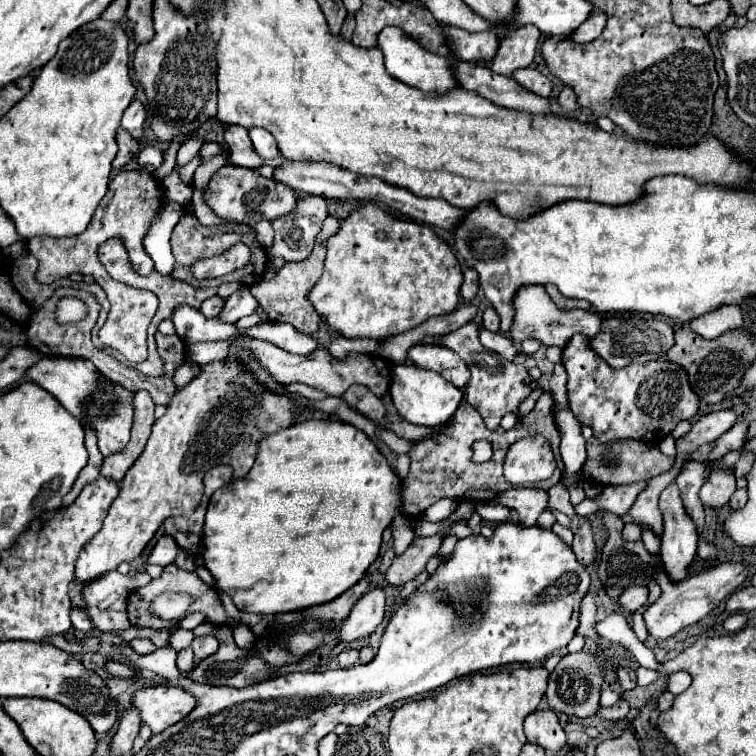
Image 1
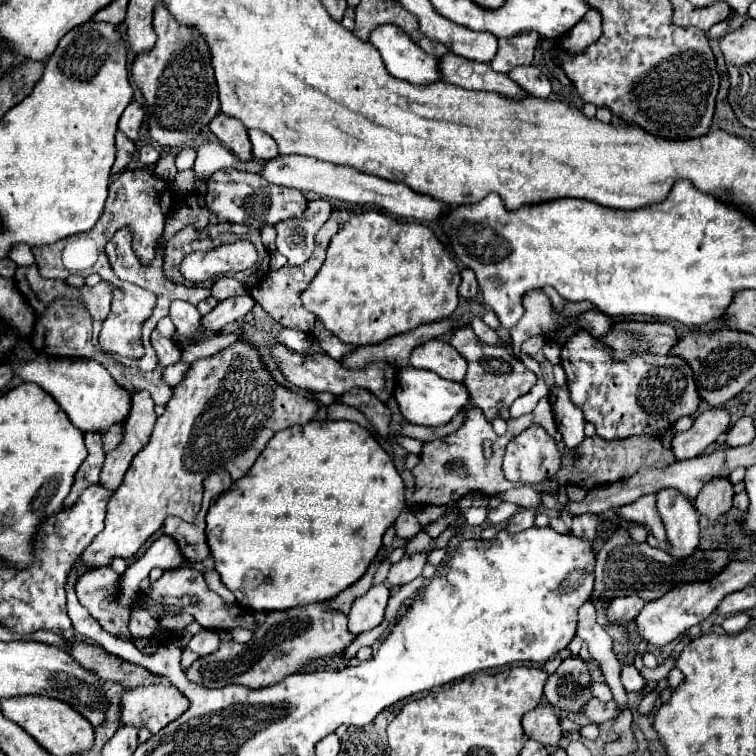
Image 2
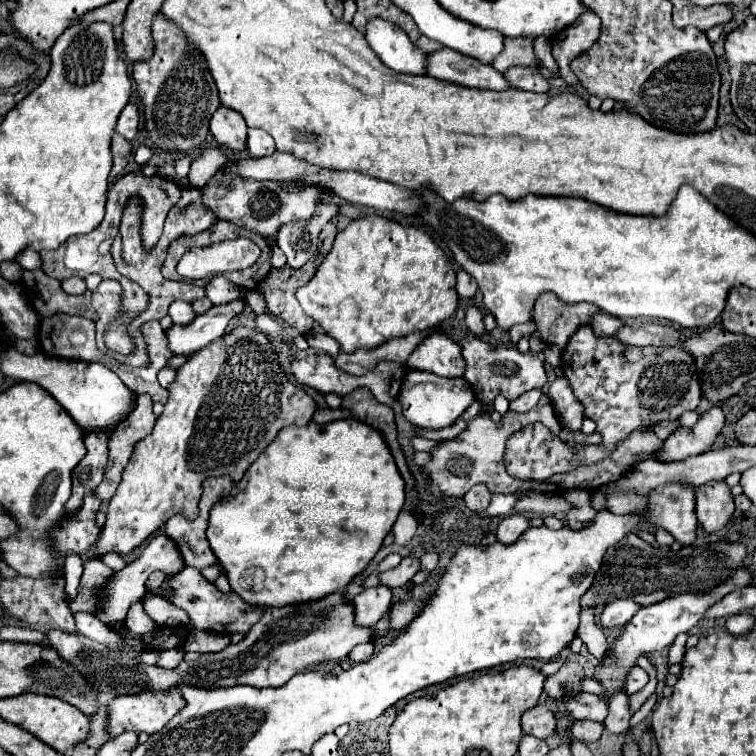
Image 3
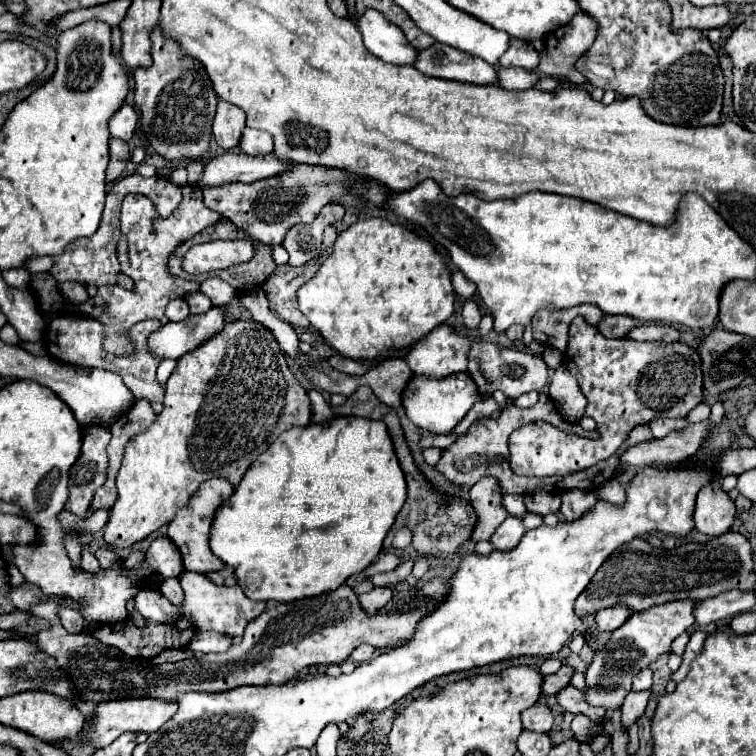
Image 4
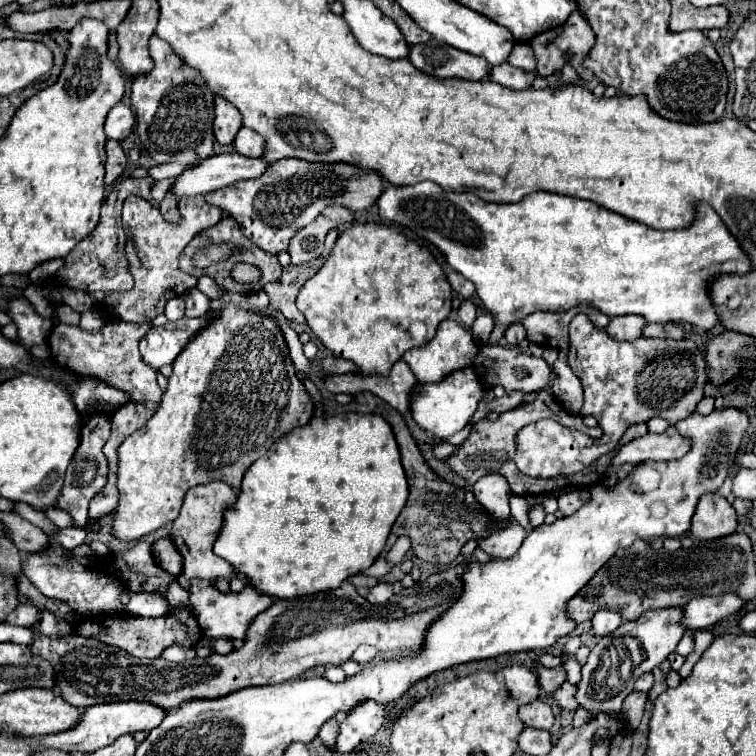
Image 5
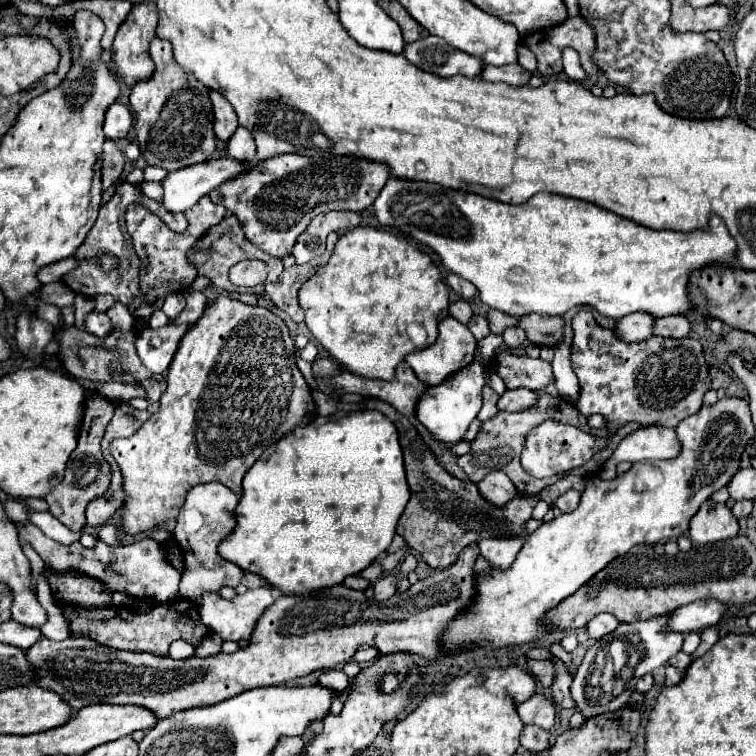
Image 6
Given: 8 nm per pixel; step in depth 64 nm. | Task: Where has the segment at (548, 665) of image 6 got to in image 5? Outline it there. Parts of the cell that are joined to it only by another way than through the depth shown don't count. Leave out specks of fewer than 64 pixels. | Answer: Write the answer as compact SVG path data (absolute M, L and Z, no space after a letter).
M536 664L536 670L538 674L538 682L540 686L546 690L546 692L554 692L564 680L566 680L566 670L564 666L556 666L556 668L546 668L542 664Z

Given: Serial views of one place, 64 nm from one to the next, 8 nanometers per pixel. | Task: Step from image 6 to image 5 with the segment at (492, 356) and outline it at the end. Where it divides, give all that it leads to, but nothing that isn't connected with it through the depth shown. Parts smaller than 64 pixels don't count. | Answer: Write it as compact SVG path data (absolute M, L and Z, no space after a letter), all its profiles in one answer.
M422 182L400 188L388 186L376 204L382 220L402 228L408 226L408 230L434 244L452 270L474 282L483 307L496 314L490 344L498 344L510 324L520 322L532 312L566 312L582 302L610 318L640 314L648 322L674 320L714 330L718 316L708 298L710 280L716 274L750 272L748 256L712 208L700 208L696 224L688 230L654 230L594 202L552 192L534 192L520 204L494 204L484 202L472 192L446 192L438 184Z

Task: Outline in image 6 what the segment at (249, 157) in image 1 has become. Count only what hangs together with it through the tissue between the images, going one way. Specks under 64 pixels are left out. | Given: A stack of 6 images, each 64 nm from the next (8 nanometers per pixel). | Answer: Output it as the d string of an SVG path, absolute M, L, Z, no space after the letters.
M210 90L210 100L214 106L214 132L220 140L228 140L228 136L232 136L232 132L238 128L238 116L232 108L232 104L228 104L226 96L218 90Z

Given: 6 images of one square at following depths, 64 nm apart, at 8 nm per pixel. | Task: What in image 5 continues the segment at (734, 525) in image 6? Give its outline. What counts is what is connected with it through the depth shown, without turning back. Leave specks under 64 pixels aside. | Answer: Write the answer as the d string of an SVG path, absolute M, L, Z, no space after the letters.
M712 492L710 496L702 496L700 504L696 506L696 514L692 516L692 536L698 540L716 540L720 536L730 536L736 530L736 512L732 504L728 504L726 498L720 498L718 492Z

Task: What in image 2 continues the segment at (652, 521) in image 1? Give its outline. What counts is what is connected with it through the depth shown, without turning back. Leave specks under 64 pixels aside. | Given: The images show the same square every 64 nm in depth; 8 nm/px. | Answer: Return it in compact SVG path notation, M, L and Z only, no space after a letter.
M654 494L650 496L641 496L638 500L630 502L628 506L620 506L622 510L618 510L618 516L628 520L628 522L633 522L646 526L656 540L660 542L666 542L666 530L662 526L662 520L656 512L656 498Z

